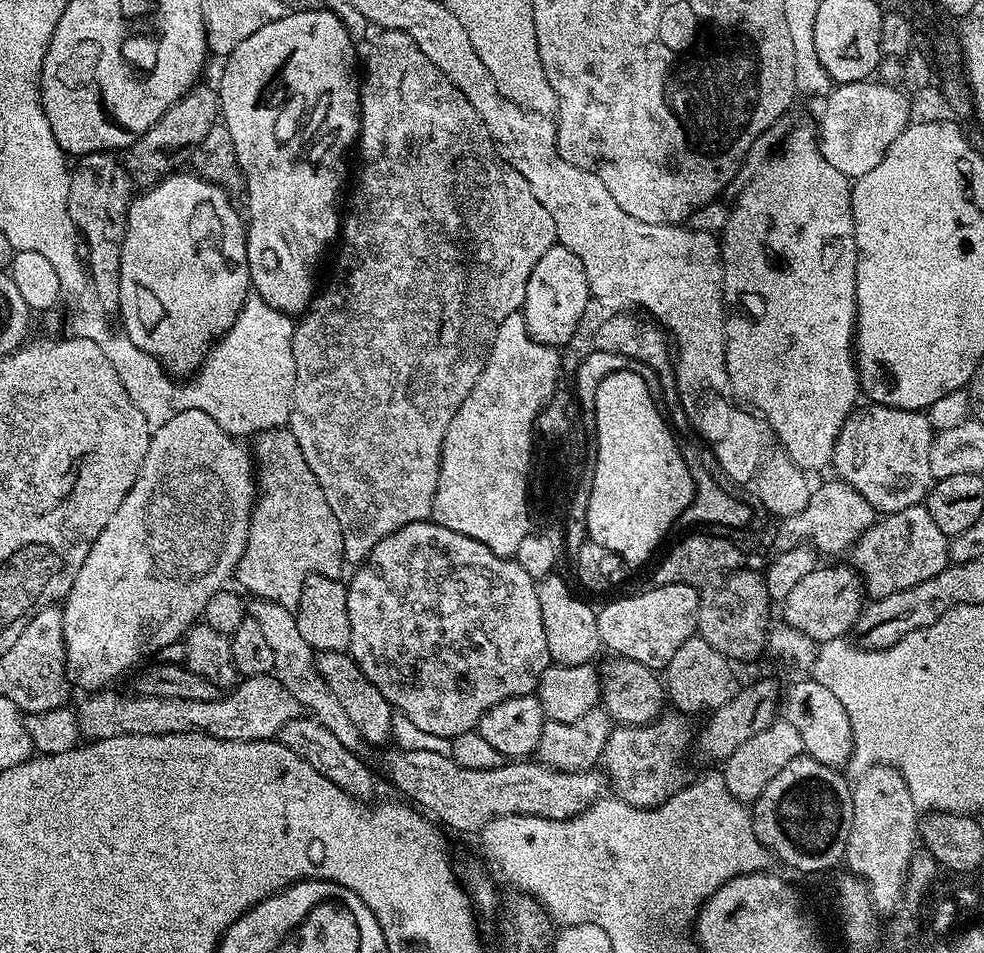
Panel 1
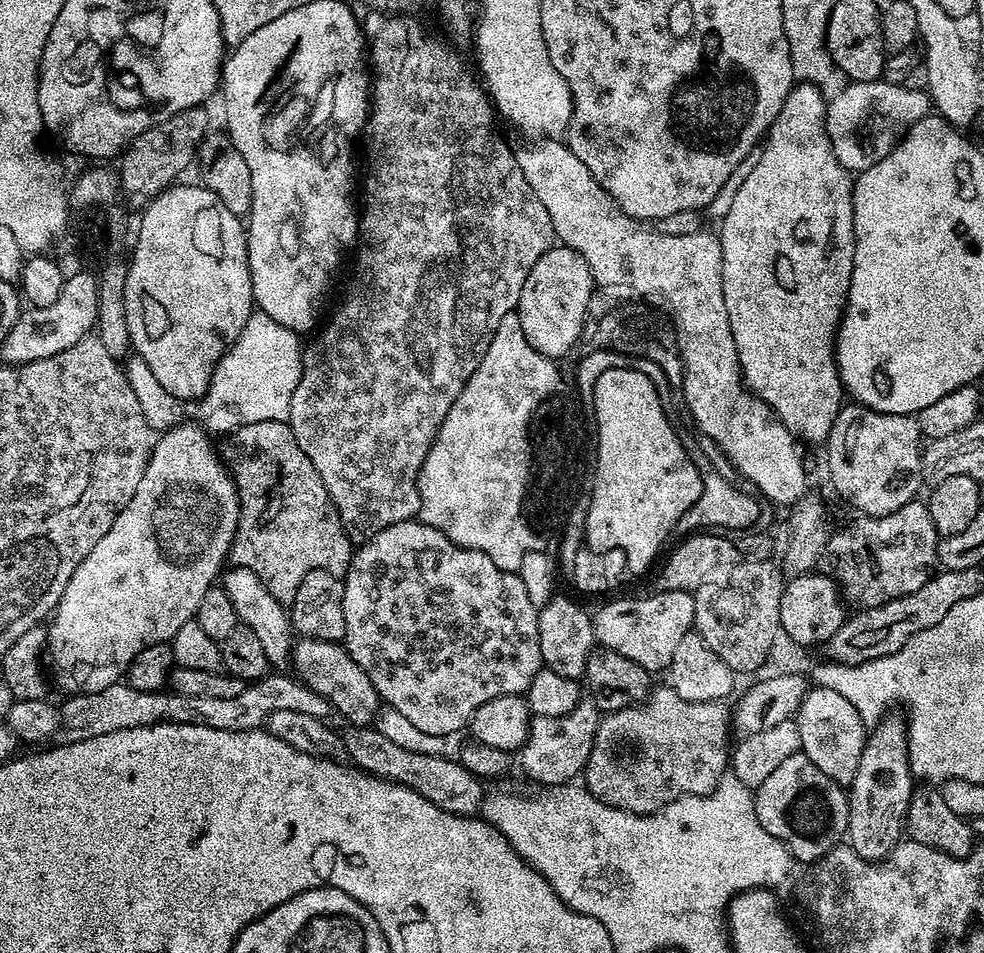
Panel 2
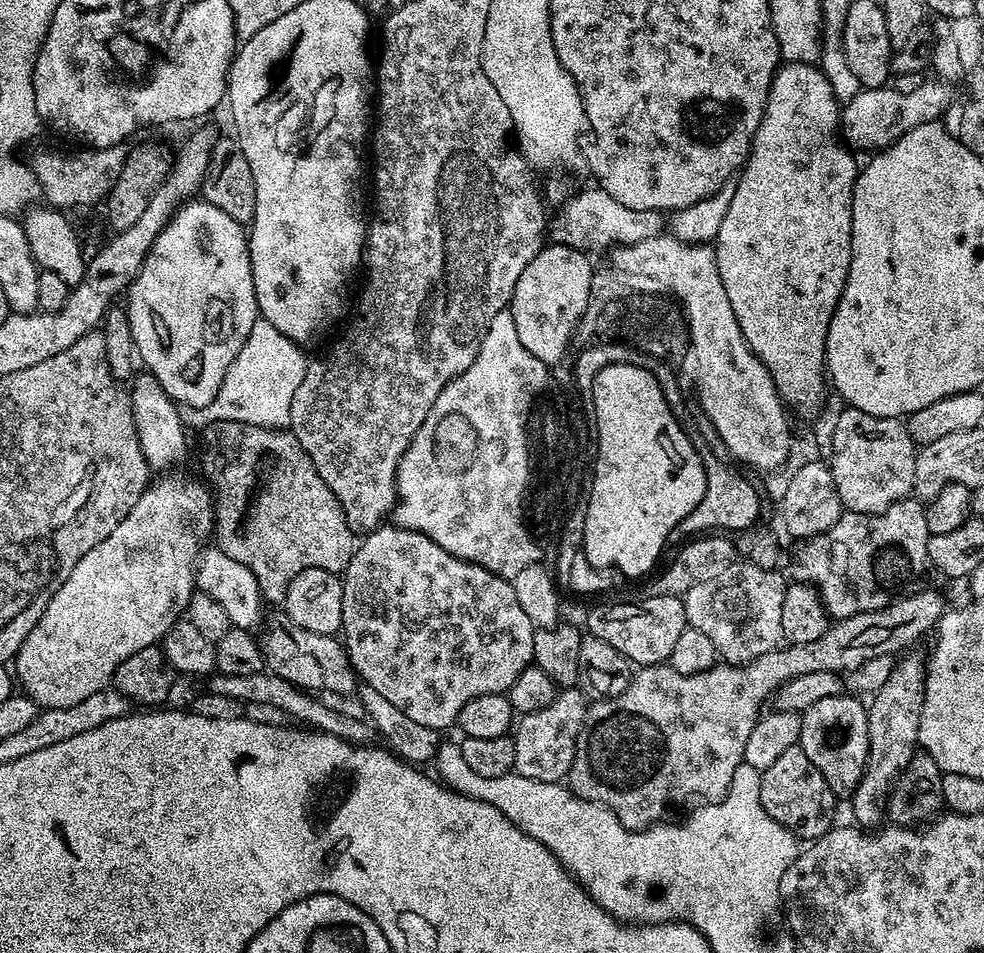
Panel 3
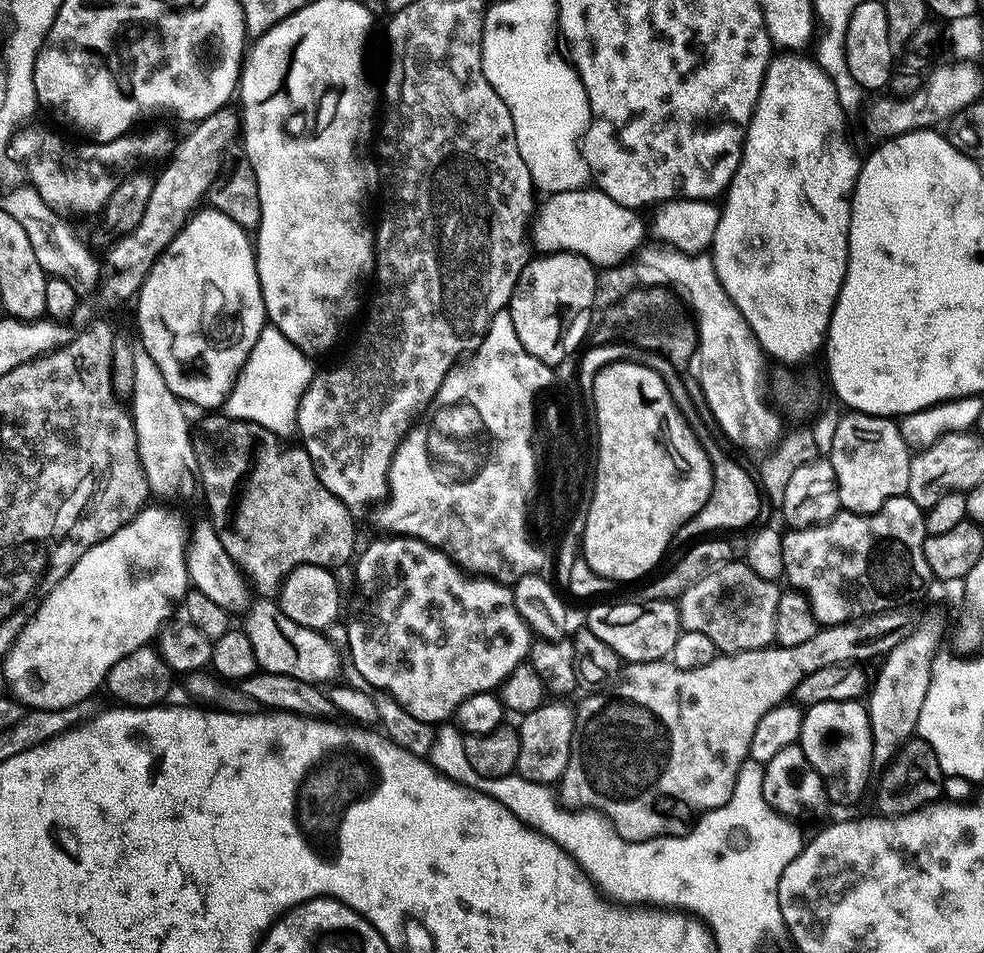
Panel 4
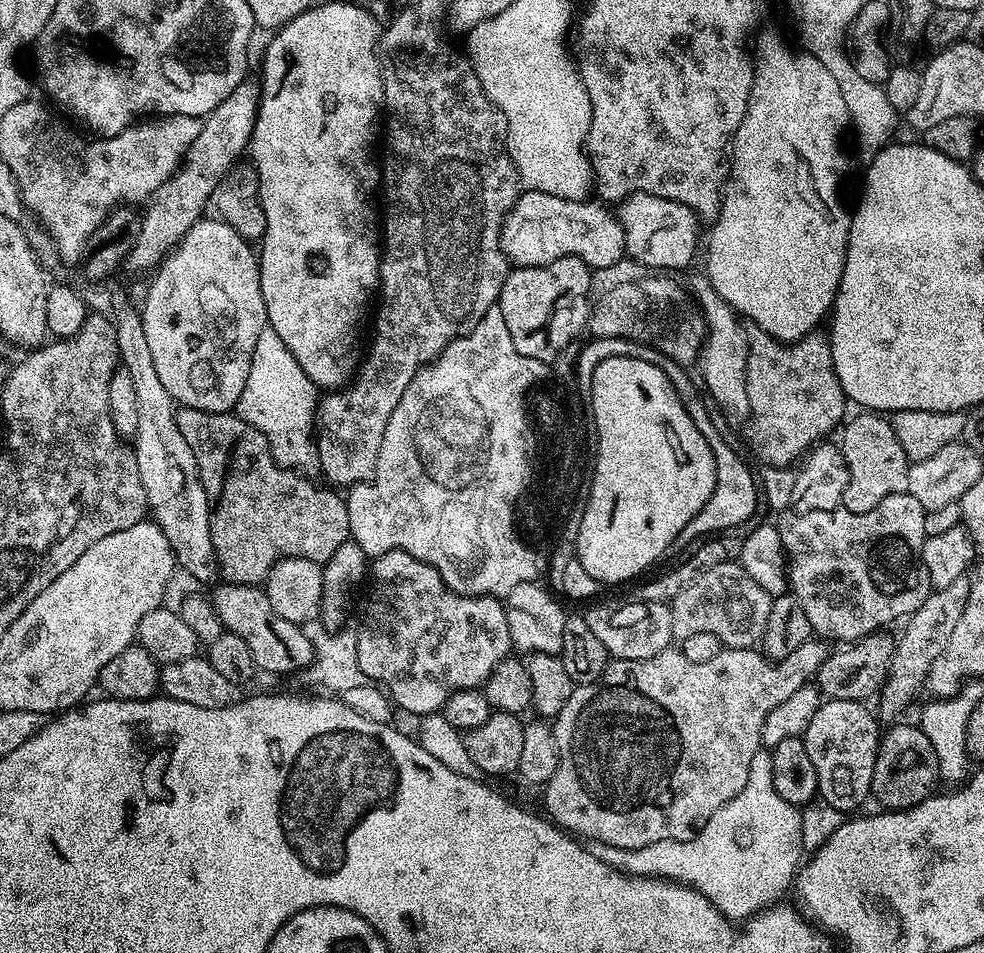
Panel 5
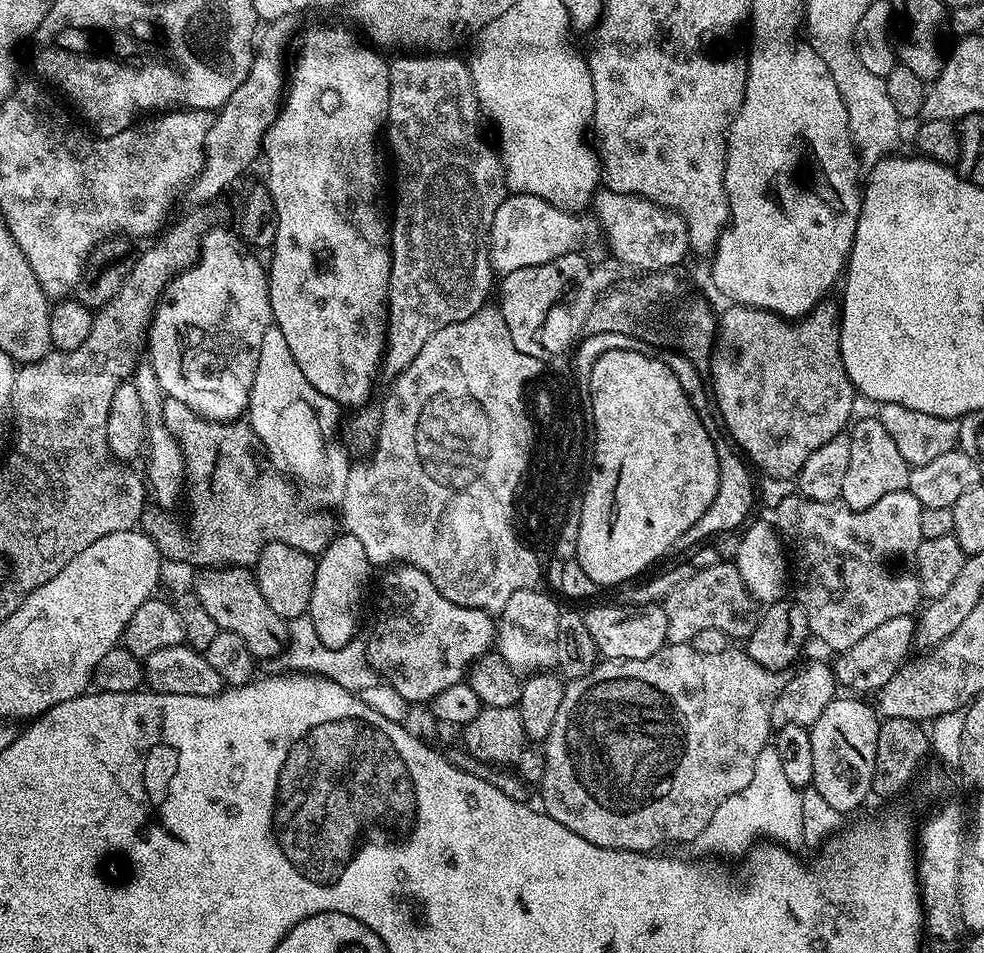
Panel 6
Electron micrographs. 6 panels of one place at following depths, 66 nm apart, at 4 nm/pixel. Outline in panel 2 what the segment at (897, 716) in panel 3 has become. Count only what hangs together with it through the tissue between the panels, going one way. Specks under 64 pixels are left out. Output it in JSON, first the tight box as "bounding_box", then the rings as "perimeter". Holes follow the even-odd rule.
{"bounding_box":[846,716,914,862],"perimeter":[[[886,716],[867,735],[858,771],[847,789],[846,838],[849,847],[865,860],[876,862],[885,859],[903,837],[904,816],[908,812],[913,791],[914,777],[909,766],[907,721],[903,717]]]}

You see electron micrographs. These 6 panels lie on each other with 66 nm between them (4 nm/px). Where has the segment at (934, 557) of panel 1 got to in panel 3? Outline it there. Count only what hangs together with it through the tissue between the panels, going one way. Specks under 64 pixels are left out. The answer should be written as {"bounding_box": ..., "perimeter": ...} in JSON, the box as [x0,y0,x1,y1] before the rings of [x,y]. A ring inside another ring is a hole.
{"bounding_box":[792,498,929,621],"perimeter":[[[905,498],[897,504],[891,504],[885,512],[850,512],[845,511],[838,518],[838,522],[834,522],[834,526],[830,526],[830,530],[826,530],[817,536],[809,536],[796,548],[796,553],[792,556],[792,577],[793,581],[810,584],[819,594],[820,600],[824,604],[824,610],[828,613],[833,621],[845,620],[854,614],[866,614],[870,610],[882,610],[887,604],[892,604],[895,600],[901,599],[905,594],[911,593],[917,587],[916,584],[924,576],[924,571],[929,571],[928,563],[928,527],[926,526],[926,514],[924,513],[925,505],[916,498]]]}

